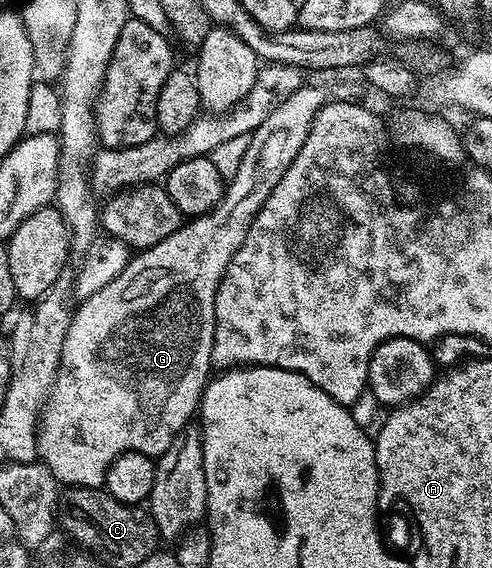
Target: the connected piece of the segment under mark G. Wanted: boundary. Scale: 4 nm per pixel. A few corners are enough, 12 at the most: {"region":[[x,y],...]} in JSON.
{"region":[[305,84],[207,214],[75,307],[38,431],[103,487],[193,421],[230,260],[330,99]]}

